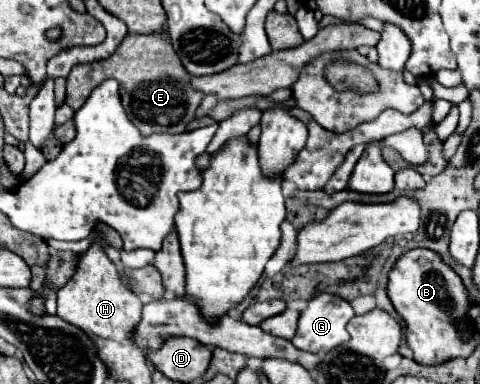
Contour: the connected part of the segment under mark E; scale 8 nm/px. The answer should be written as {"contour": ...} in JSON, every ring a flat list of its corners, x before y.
{"contour":[[127,34,119,44,117,52,109,56,109,60,95,64,79,64,67,76,67,98,65,104,75,112,85,104,93,88,97,88,103,80,115,78,119,82,119,94,123,108,129,120,143,134,181,134,187,124,195,118,195,110,199,108,203,96,201,92,193,92,189,88,189,72,185,72,179,56,173,52,171,44,165,42,165,36,145,36,145,34]]}

